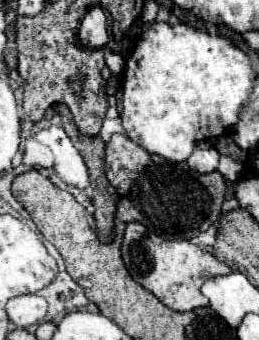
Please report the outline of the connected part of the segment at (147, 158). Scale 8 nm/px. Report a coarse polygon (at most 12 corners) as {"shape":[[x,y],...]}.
{"shape":[[117,133],[106,144],[107,180],[121,196],[151,154]]}

